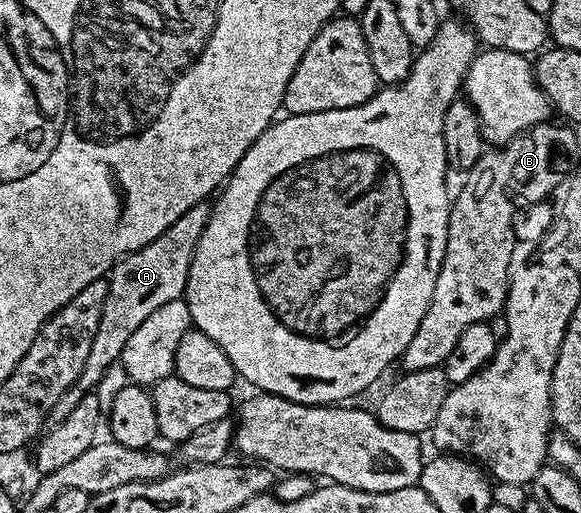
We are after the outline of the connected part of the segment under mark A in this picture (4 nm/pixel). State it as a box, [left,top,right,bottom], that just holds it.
[48,201,211,424]

